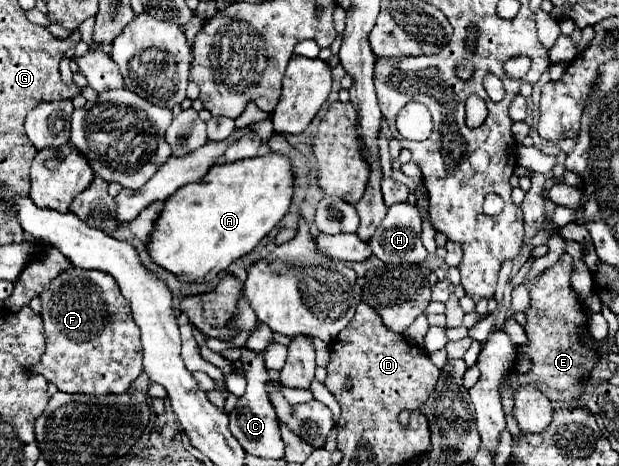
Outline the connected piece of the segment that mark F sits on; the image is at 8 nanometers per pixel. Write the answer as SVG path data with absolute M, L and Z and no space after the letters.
M72 267L50 283L48 291L40 295L40 301L46 351L40 363L34 367L34 373L44 375L64 393L86 393L96 397L110 393L126 393L130 383L142 371L142 343L140 329L130 315L130 303L122 297L114 279L110 279L110 275L102 271L86 271Z

